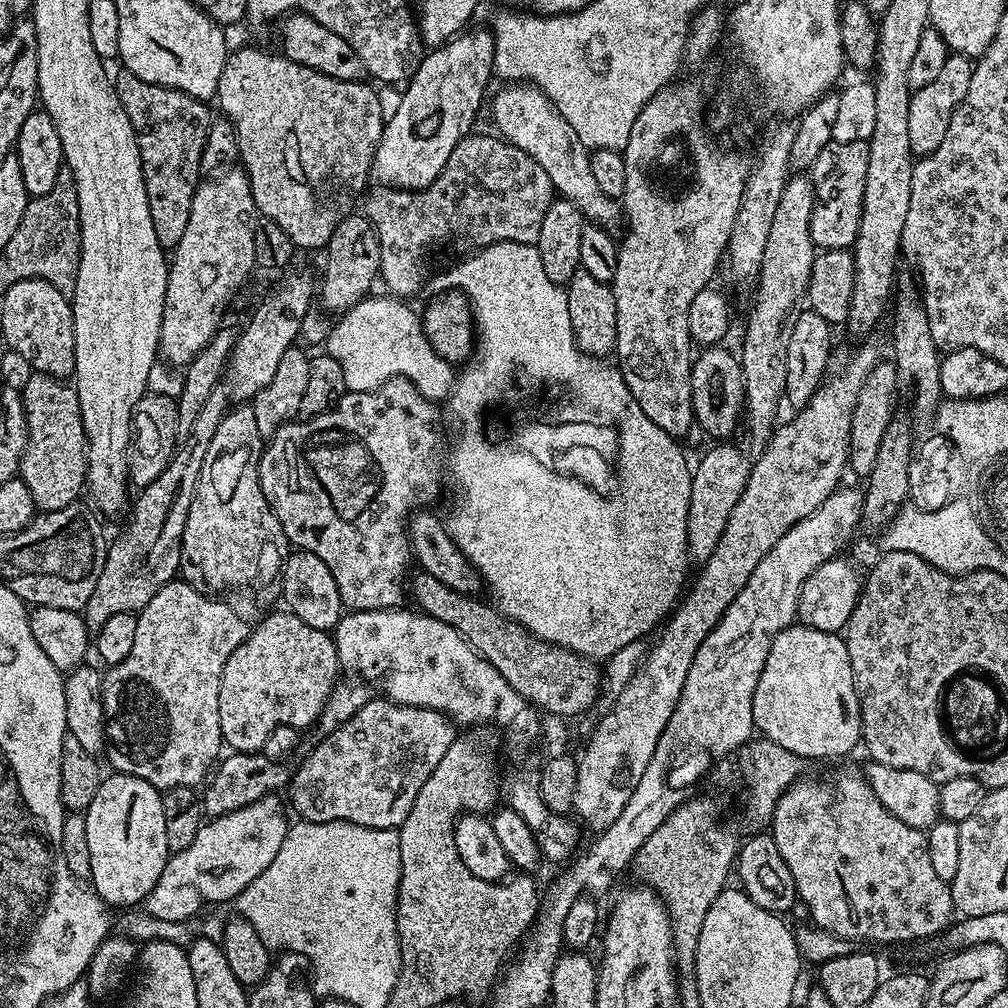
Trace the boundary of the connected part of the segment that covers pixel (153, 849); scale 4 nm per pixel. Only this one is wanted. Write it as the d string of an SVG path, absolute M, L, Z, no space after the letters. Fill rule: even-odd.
M123 774L105 775L98 786L98 794L94 794L94 802L84 812L86 818L86 843L90 846L91 887L105 905L113 909L128 910L140 906L147 901L150 890L162 878L162 870L166 866L170 849L166 842L166 814L164 813L164 797L161 789L154 787L148 780L137 776Z

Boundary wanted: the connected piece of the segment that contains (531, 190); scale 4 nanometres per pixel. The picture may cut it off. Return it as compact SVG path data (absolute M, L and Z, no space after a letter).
M499 135L464 136L454 146L454 154L446 162L442 174L422 190L415 192L409 188L385 188L376 186L367 193L363 201L363 211L374 226L380 243L379 279L389 293L396 298L412 298L424 284L424 255L435 244L444 244L448 239L465 240L472 246L497 244L498 242L522 242L536 244L538 230L542 230L542 218L552 205L554 189L546 170L522 150Z

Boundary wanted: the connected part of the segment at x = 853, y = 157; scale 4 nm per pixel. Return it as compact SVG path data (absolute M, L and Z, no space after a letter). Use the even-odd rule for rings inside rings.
M831 140L818 154L810 169L814 190L814 210L810 214L810 234L817 249L851 249L862 218L862 198L866 190L868 141L838 142Z

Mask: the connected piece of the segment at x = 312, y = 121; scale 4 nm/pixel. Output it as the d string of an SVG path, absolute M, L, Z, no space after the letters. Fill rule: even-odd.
M240 48L237 52L235 49L222 70L222 78L218 78L214 100L220 103L219 111L228 117L236 131L238 160L248 176L257 213L270 218L270 222L278 222L297 249L324 250L338 222L353 215L356 199L358 204L369 187L386 108L384 112L371 83L342 82L273 52L263 52L260 48Z

